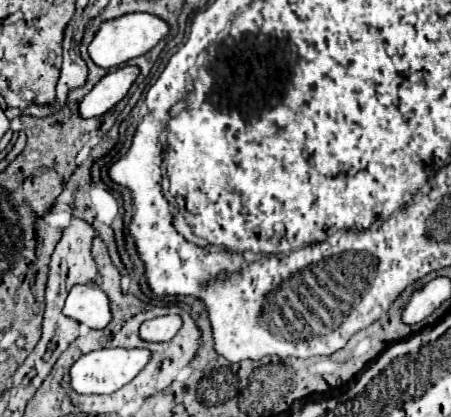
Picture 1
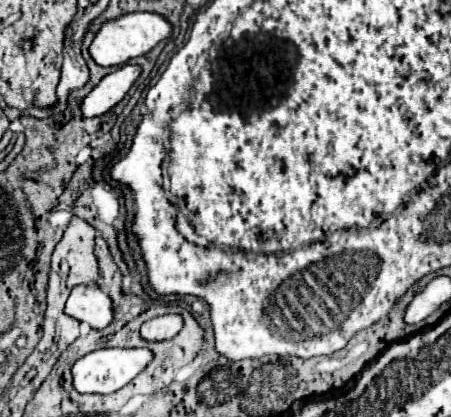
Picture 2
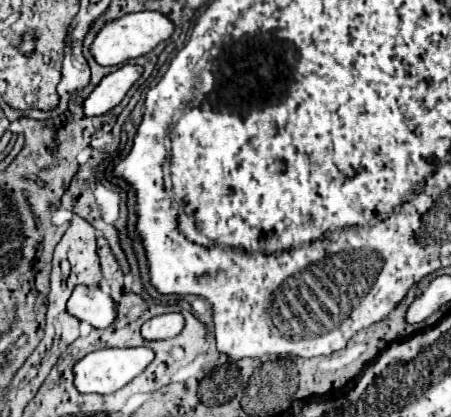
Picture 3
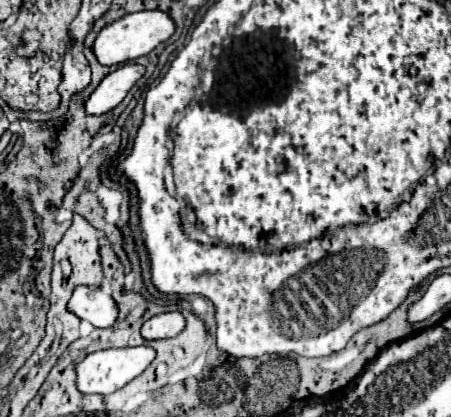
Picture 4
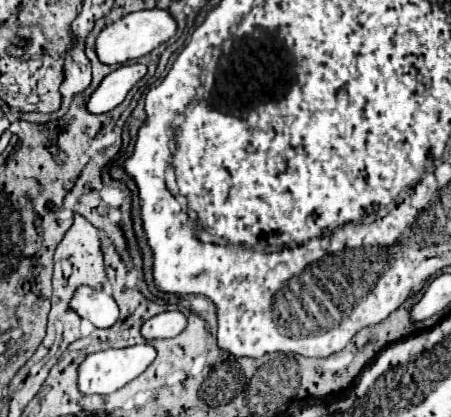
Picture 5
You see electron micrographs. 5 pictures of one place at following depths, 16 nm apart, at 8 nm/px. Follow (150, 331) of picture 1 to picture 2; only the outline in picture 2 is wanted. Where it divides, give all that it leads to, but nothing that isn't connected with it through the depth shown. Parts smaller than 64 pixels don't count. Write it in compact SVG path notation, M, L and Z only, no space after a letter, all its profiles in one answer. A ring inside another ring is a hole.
M164 314L164 316L156 316L144 322L140 328L140 334L148 342L170 340L182 330L182 326L184 326L184 320L180 314Z

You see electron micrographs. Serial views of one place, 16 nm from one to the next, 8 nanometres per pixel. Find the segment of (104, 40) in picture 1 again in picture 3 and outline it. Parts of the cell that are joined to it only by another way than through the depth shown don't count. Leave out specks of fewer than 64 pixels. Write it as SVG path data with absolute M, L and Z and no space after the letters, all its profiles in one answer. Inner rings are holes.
M134 12L134 14L126 14L118 20L114 20L114 22L104 24L104 28L98 32L98 36L96 36L90 50L92 50L98 64L102 64L102 66L120 66L126 60L148 54L160 42L168 40L172 34L174 34L174 24L162 12Z

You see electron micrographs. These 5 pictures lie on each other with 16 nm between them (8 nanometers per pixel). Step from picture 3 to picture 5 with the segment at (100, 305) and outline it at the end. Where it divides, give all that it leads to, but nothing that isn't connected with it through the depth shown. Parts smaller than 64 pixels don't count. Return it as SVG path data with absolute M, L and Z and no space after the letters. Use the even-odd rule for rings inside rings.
M78 288L70 308L76 310L78 316L90 320L96 328L110 328L118 322L118 304L108 292L96 288Z

